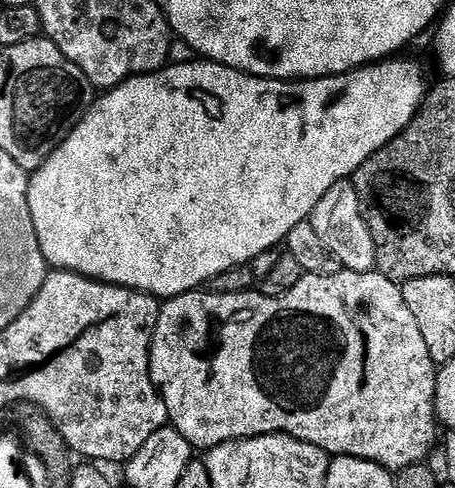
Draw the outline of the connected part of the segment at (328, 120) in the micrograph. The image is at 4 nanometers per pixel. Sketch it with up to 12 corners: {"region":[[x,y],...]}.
{"region":[[415,62],[128,77],[29,178],[45,260],[168,299],[277,249]]}

